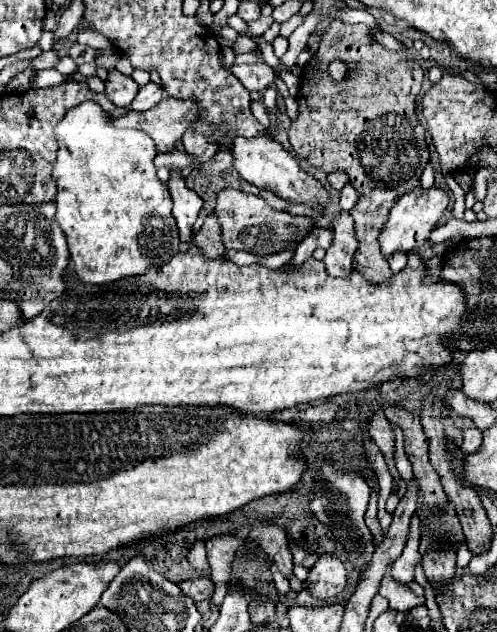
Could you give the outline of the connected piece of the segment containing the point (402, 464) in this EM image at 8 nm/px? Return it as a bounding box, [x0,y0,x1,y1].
[391,424,413,483]

